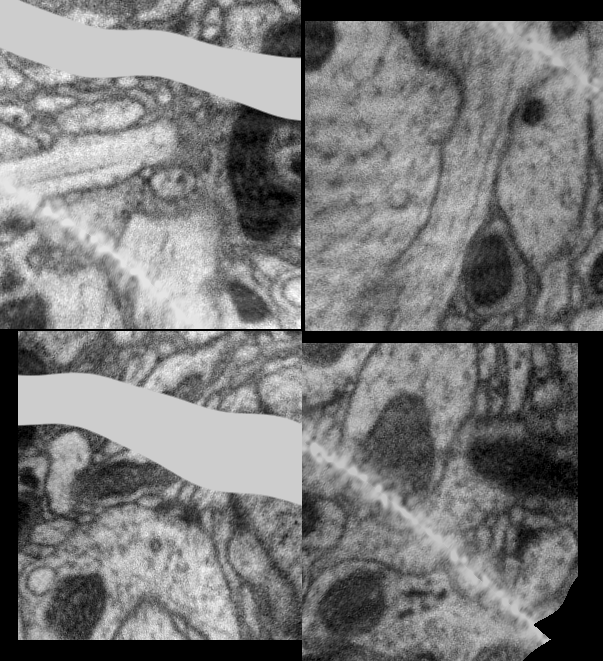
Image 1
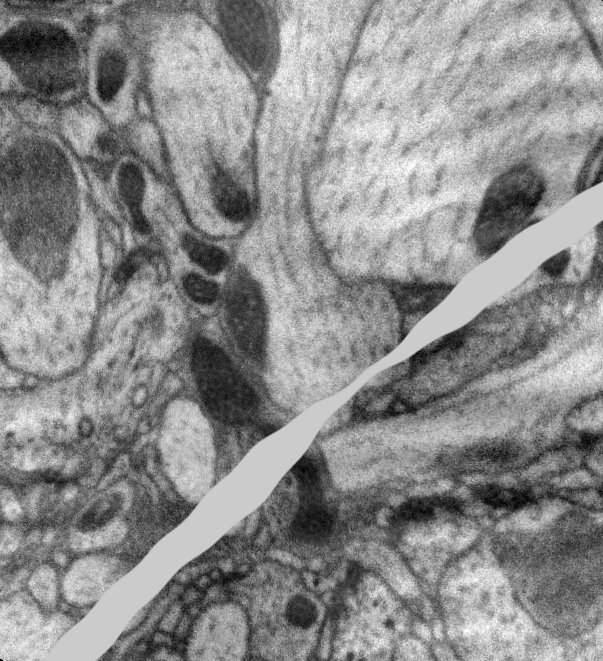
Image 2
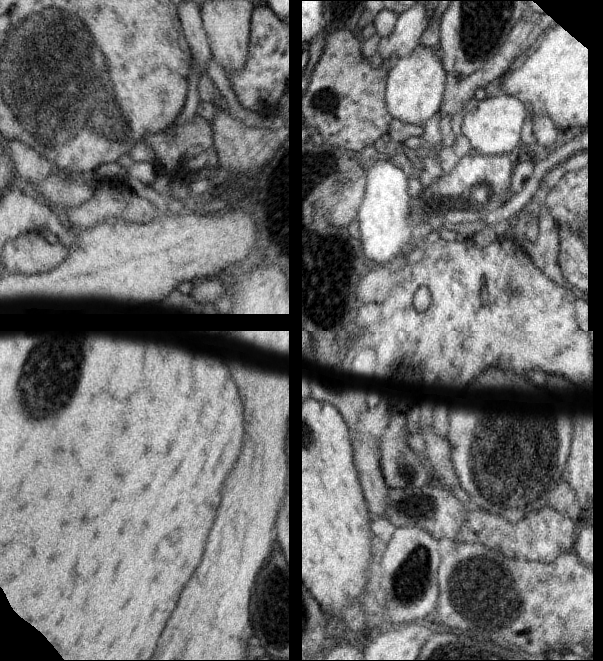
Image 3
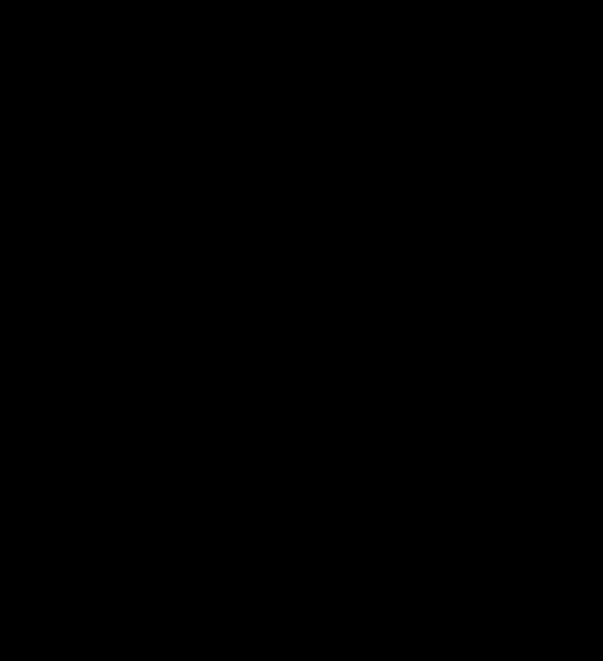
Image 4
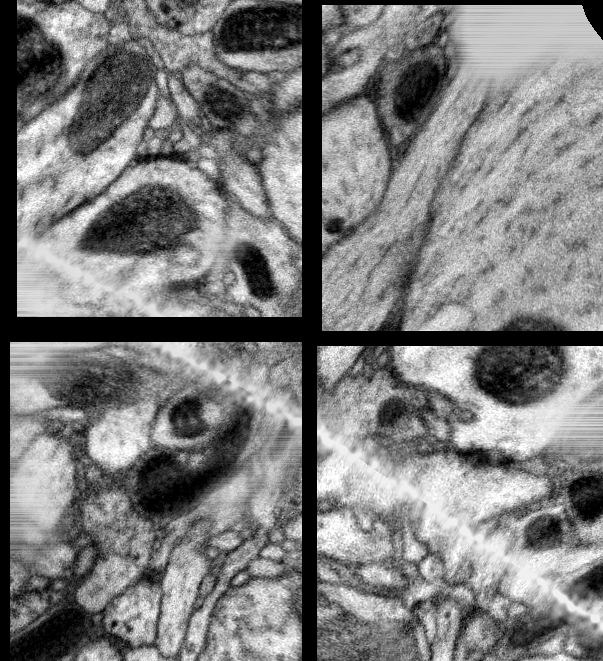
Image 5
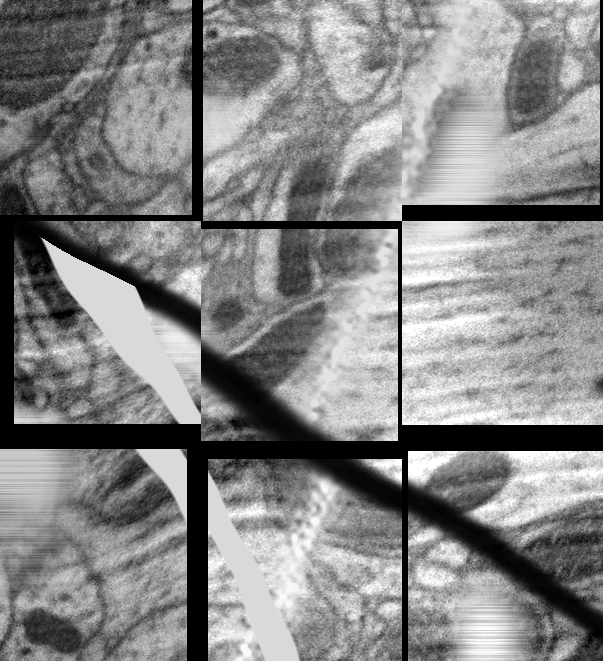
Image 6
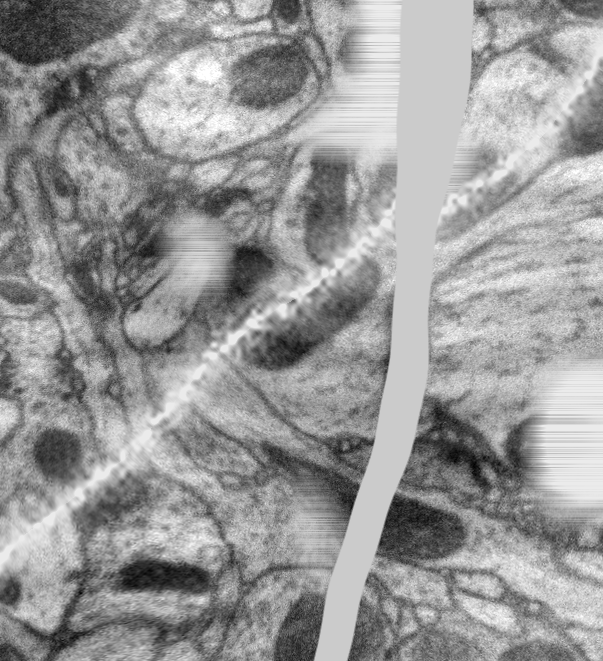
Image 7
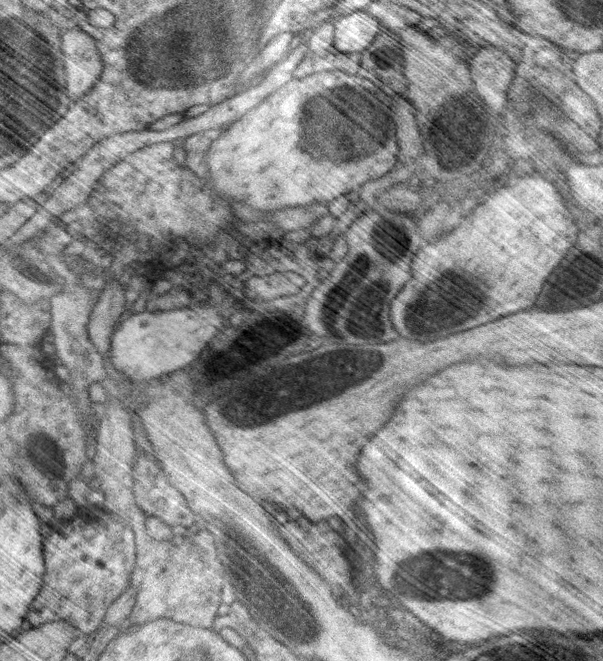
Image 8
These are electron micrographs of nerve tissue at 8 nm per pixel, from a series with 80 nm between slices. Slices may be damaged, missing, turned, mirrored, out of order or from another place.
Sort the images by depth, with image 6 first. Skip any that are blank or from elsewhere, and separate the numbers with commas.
6, 7, 8, 2, 3, 1, 5

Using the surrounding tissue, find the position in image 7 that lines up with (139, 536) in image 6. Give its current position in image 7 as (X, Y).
(240, 500)

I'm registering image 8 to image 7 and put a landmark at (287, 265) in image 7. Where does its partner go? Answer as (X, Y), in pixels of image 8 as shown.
(319, 332)

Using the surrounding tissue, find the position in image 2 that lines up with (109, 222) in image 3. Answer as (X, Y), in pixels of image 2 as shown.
(502, 458)

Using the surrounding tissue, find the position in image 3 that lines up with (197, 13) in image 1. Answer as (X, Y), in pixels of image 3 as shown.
(195, 153)

